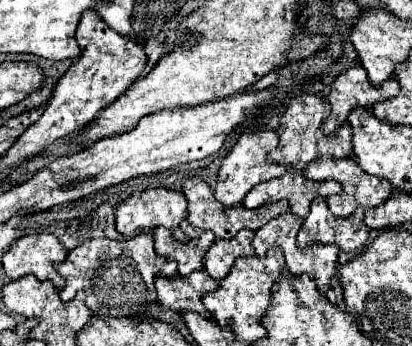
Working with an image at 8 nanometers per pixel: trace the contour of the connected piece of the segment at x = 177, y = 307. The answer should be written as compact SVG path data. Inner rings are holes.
M204 269L190 273L190 277L176 277L176 279L158 277L156 281L158 301L164 307L172 311L196 311L206 319L210 319L212 315L206 311L202 295L208 291L216 291L218 287L220 283L214 281Z

